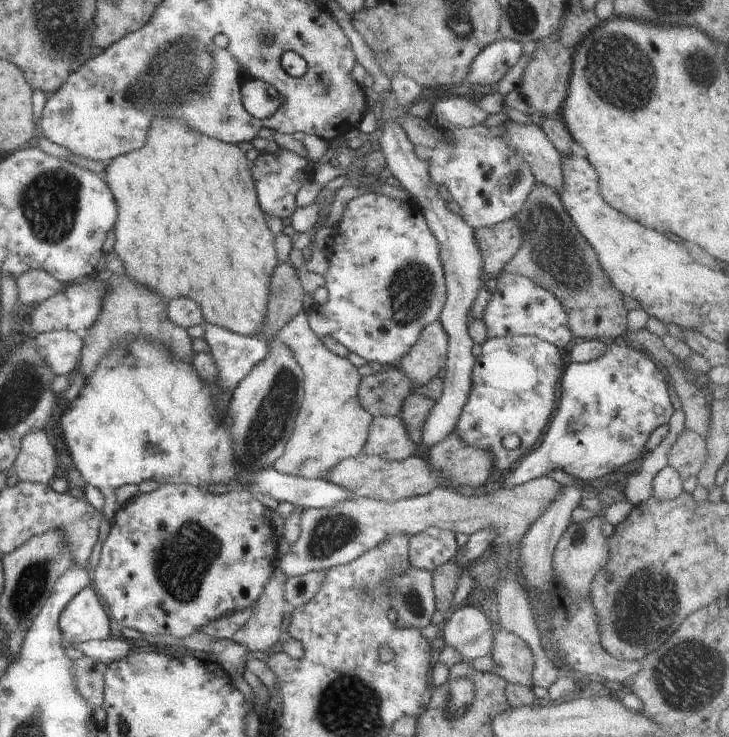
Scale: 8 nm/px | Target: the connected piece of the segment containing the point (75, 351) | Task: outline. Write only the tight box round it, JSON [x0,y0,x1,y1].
[35,329,83,376]

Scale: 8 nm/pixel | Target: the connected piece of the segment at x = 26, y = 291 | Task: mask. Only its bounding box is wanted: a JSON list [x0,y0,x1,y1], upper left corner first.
[16,270,62,311]

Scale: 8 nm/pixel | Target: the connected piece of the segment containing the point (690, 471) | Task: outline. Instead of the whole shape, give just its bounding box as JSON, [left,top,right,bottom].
[669,428,707,481]

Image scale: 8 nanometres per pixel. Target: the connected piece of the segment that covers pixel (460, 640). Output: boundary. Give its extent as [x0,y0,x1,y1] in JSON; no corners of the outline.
[444,602,493,660]

